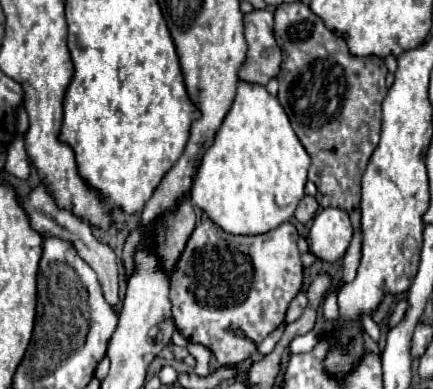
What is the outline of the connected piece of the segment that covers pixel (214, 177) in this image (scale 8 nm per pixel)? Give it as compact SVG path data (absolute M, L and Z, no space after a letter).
M240 82L240 84L238 84L236 98L234 98L234 102L232 102L232 106L230 106L230 110L228 110L222 126L220 126L220 132L216 132L212 144L206 148L206 152L204 152L204 156L202 156L202 160L200 160L200 166L198 166L194 184L192 184L192 196L190 196L190 198L192 198L192 204L196 204L198 208L202 208L202 212L208 214L208 218L210 218L216 226L220 226L224 232L228 232L228 234L264 234L264 232L270 232L270 230L278 228L280 224L288 222L288 220L294 216L294 210L296 210L298 202L300 202L300 198L304 196L304 184L306 184L306 180L308 180L308 178L306 178L306 176L308 176L308 168L310 168L310 156L308 156L308 152L304 150L304 146L300 144L298 136L294 134L294 130L292 130L292 126L290 126L290 120L288 120L284 108L280 106L278 98L274 98L272 94L268 94L266 88L260 86L260 84Z

